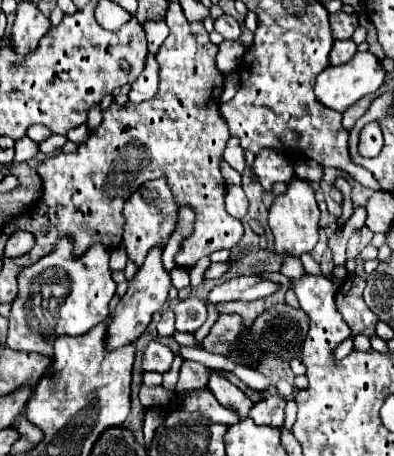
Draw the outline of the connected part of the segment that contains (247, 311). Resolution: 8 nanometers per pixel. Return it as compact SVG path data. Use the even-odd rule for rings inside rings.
M252 300L252 302L222 302L218 306L218 310L220 312L228 312L228 314L236 312L236 314L240 314L244 318L246 326L250 326L254 322L254 318L260 312L264 312L264 302L262 300L260 302L256 302L256 300Z

